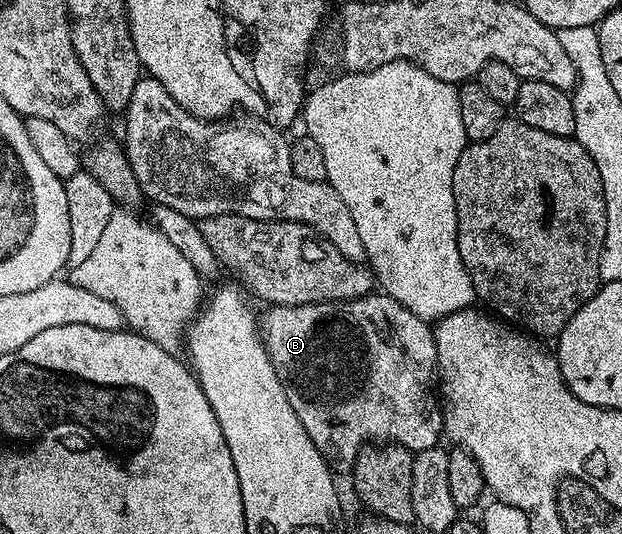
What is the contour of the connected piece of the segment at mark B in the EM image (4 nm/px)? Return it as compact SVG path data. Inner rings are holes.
M372 292L362 298L357 298L349 302L310 302L300 306L272 306L268 305L267 310L257 322L259 337L263 340L263 346L267 350L269 360L277 372L277 376L282 380L287 389L287 399L297 412L297 420L309 432L309 440L317 444L317 452L327 461L328 466L336 471L350 471L355 464L355 457L361 452L361 447L369 438L388 438L386 441L391 444L406 446L412 452L427 450L435 441L439 434L444 433L443 411L437 408L437 398L431 395L431 390L427 385L431 382L431 374L436 373L437 363L435 360L435 335L432 327L424 319L418 318L409 308L405 308L397 300L393 300L388 294L382 292Z

